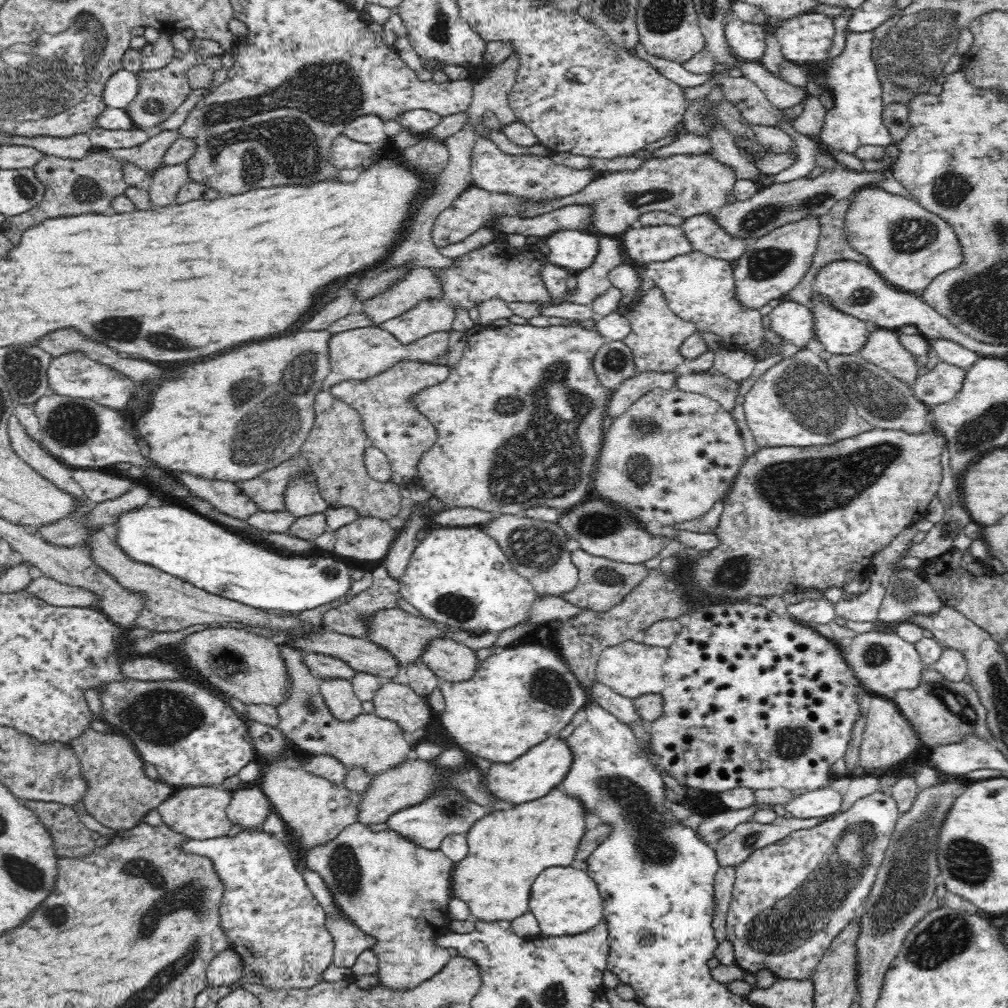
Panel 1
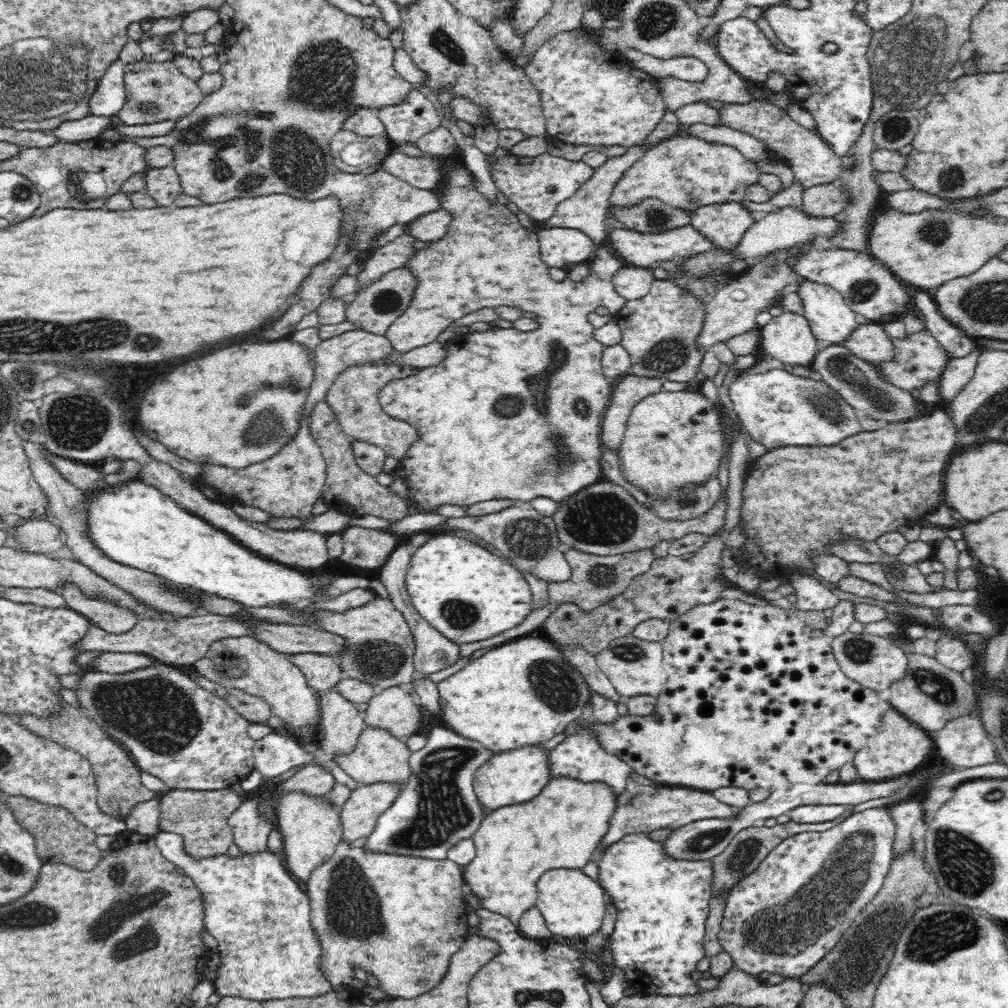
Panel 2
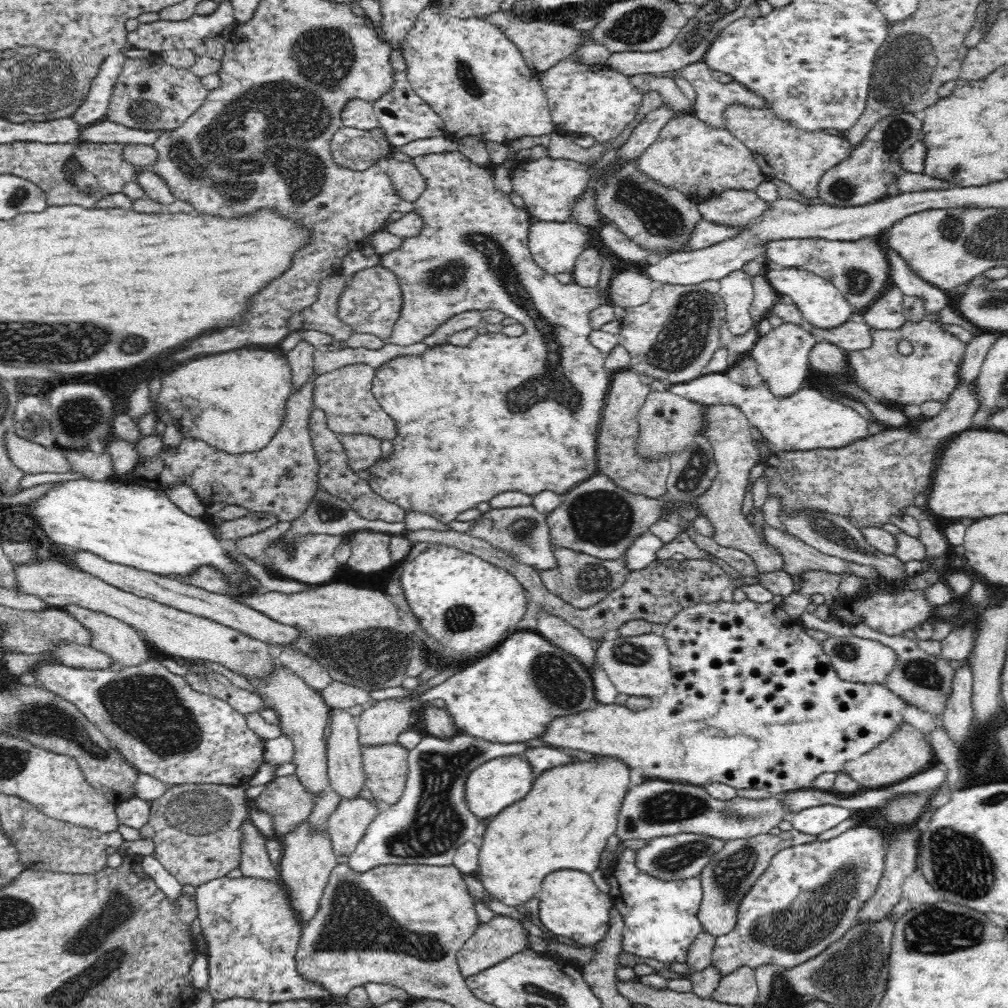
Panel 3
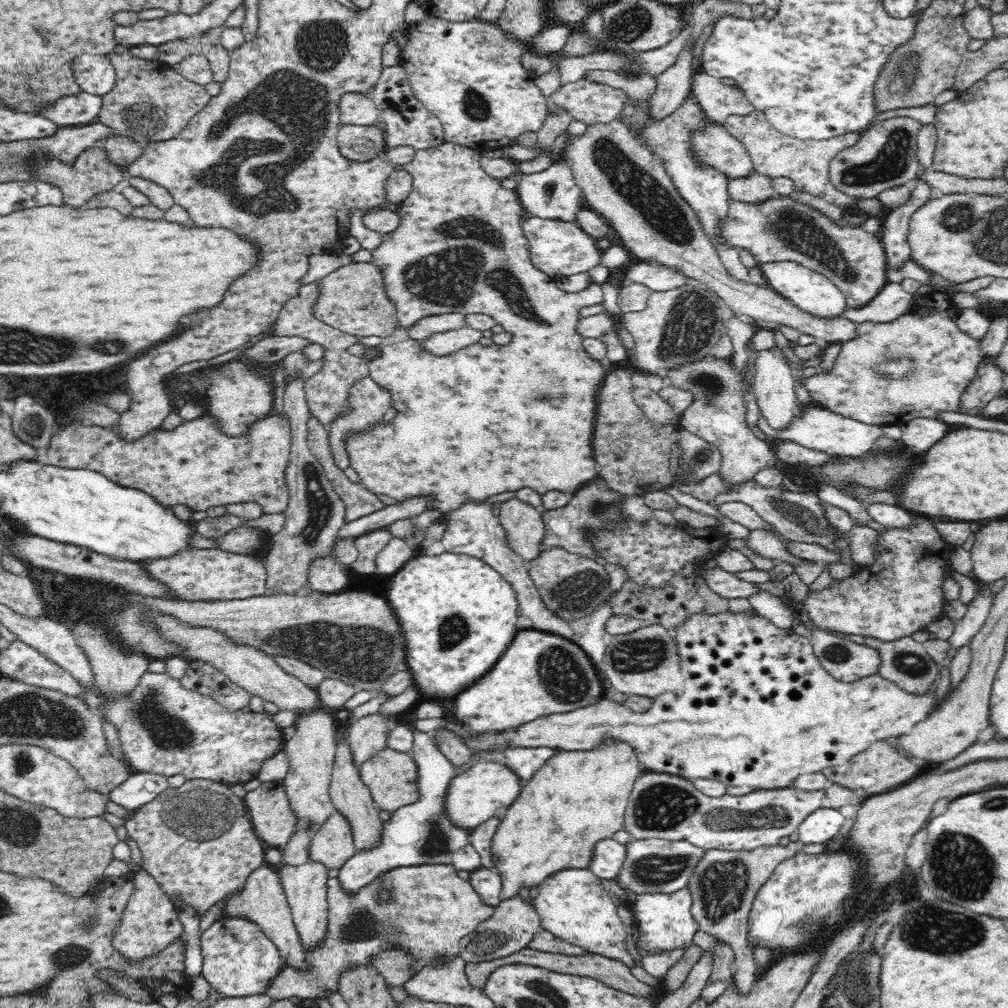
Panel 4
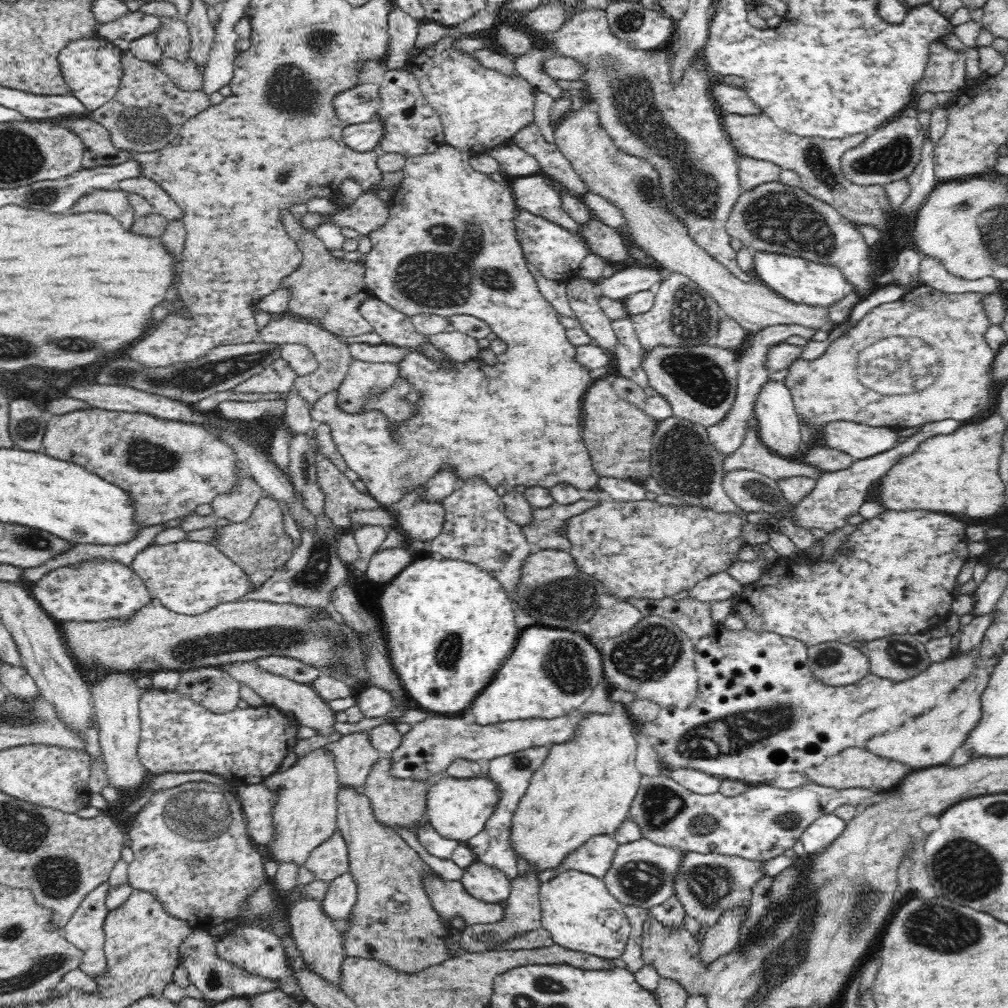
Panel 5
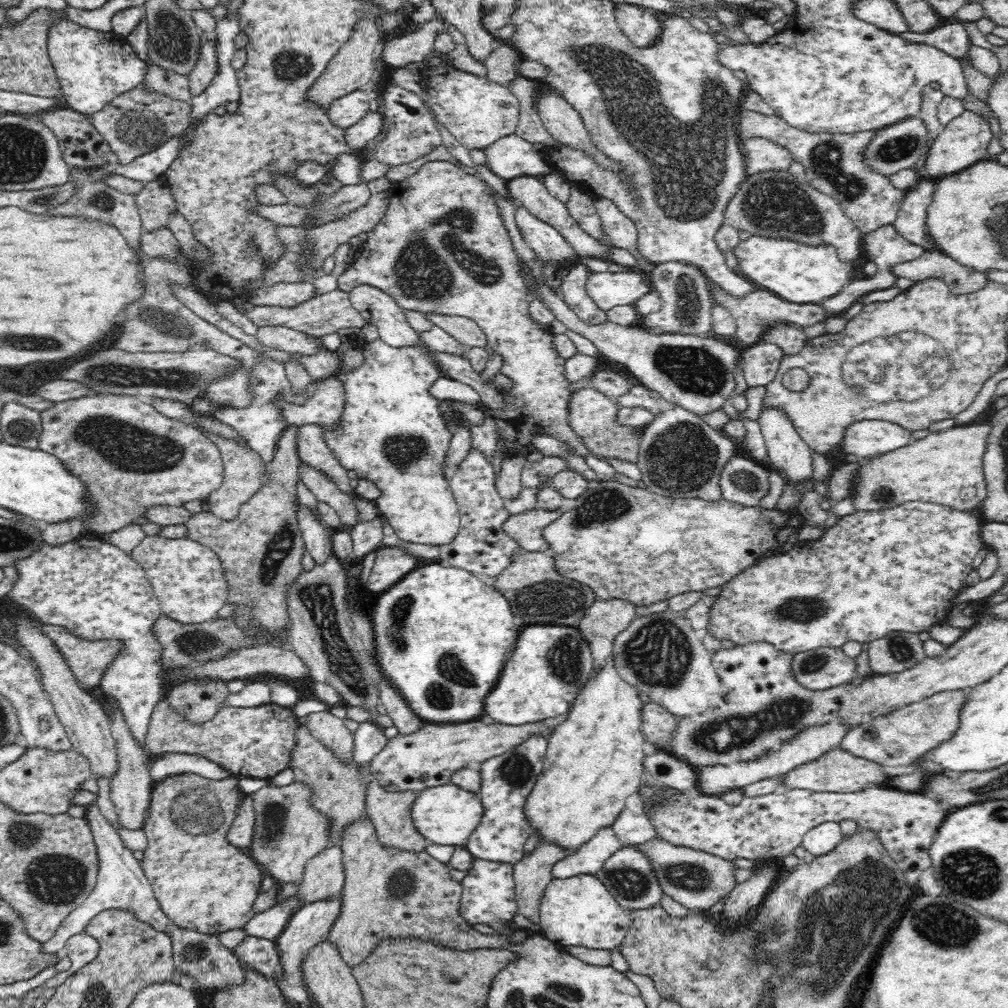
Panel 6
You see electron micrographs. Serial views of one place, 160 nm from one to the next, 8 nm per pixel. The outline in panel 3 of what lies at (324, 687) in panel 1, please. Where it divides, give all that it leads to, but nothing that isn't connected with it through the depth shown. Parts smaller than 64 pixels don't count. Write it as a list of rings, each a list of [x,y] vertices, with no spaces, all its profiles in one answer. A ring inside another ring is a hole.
[[[331,709],[329,716],[330,734],[327,737],[328,778],[331,791],[336,792],[343,800],[358,800],[366,786],[363,769],[362,747],[358,743],[357,718],[350,715],[347,709]]]

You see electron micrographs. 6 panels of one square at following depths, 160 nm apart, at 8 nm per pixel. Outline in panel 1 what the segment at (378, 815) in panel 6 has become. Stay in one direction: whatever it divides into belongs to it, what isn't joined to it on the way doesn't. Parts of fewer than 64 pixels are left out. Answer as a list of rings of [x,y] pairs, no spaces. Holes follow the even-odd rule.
[[[285,643],[281,645],[281,655],[291,678],[291,695],[276,708],[276,728],[279,728],[290,741],[310,753],[336,757],[336,760],[347,766],[348,770],[364,770],[373,777],[408,762],[408,752],[412,745],[404,738],[404,731],[400,729],[400,725],[375,714],[362,713],[348,722],[332,717],[320,695],[320,680],[312,675],[312,671],[302,661],[306,655],[304,651],[288,647]]]

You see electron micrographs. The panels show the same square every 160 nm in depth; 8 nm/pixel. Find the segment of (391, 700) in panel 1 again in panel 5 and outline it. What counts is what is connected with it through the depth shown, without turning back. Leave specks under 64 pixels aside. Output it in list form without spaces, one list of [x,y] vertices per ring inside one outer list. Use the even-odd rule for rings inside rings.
[[[368,732],[341,735],[338,740],[327,743],[320,749],[332,755],[340,789],[352,788],[357,794],[363,792],[372,765],[383,757],[370,745]]]

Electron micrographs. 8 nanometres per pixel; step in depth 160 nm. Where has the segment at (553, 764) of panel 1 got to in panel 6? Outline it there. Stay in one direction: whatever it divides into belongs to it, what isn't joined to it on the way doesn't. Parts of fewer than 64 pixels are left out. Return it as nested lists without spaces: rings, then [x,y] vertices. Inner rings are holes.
[[[454,784],[428,788],[417,794],[410,815],[416,831],[429,843],[462,848],[481,824],[483,805],[479,794],[467,792]]]

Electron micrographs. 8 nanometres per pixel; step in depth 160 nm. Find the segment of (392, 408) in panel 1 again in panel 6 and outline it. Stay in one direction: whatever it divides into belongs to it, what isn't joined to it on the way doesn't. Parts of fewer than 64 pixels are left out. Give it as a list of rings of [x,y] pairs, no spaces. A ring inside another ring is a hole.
[[[264,326],[257,330],[259,342],[272,350],[280,350],[287,354],[311,356],[327,350],[322,346],[320,337],[298,332],[285,327]]]

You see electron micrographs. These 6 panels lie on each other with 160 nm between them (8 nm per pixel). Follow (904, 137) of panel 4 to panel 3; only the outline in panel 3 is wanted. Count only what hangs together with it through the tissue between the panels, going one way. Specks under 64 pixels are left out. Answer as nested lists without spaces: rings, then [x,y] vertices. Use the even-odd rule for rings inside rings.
[[[912,113],[891,114],[881,118],[864,138],[852,147],[844,160],[828,168],[818,183],[819,197],[827,205],[850,207],[870,204],[887,194],[888,186],[901,174],[908,173],[901,165],[901,154],[922,138],[921,116]]]

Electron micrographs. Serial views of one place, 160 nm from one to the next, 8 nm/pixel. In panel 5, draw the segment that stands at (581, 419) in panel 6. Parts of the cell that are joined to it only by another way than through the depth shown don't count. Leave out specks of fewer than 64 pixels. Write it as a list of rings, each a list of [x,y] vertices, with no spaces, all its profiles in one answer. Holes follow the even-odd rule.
[[[607,377],[594,380],[586,388],[580,413],[583,414],[582,441],[599,476],[624,478],[636,483],[650,476],[650,440],[657,428],[657,422],[637,405],[616,395]]]

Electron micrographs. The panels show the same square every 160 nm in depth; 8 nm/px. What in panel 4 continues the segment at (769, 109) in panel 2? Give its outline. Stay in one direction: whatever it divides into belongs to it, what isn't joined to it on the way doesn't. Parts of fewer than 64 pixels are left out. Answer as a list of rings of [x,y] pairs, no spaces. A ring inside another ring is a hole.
[[[755,110],[746,116],[730,115],[724,120],[722,127],[730,136],[740,141],[752,159],[752,165],[760,174],[778,178],[785,176],[794,181],[797,189],[818,196],[830,204],[835,204],[850,213],[866,213],[858,203],[864,199],[840,192],[830,180],[829,166],[831,160],[845,148],[851,147],[860,140],[860,133],[846,133],[826,140],[797,139],[777,131],[763,112]]]

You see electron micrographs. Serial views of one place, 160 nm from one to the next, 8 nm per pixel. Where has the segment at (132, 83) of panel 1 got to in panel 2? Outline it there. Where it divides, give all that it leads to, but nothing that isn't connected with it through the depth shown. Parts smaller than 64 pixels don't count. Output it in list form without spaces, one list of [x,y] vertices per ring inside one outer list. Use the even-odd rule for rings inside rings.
[[[119,58],[108,64],[89,100],[90,115],[114,116],[124,106],[124,66],[125,63]]]

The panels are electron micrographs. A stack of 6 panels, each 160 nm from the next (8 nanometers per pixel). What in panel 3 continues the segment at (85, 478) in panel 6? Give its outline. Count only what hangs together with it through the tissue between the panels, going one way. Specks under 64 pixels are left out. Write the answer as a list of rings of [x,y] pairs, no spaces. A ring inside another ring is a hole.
[[[314,376],[297,392],[292,393],[284,408],[284,419],[280,429],[274,432],[272,440],[256,452],[228,454],[206,444],[199,438],[183,436],[175,447],[162,446],[154,456],[140,456],[140,461],[128,476],[119,476],[112,464],[112,455],[107,452],[107,445],[102,452],[93,452],[88,448],[58,447],[70,463],[70,472],[82,476],[124,484],[144,485],[156,491],[168,490],[177,484],[186,484],[202,499],[210,509],[219,506],[236,505],[249,512],[263,512],[276,516],[279,521],[298,518],[312,496],[316,494],[318,478],[318,461],[310,441],[309,419],[314,408],[312,388]]]

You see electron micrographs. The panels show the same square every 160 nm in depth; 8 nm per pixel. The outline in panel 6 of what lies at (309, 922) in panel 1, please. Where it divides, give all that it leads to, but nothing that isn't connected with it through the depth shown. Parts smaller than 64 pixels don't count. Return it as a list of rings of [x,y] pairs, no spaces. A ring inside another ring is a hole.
[[[247,936],[236,948],[235,956],[266,978],[276,978],[282,972],[276,943],[256,936]]]

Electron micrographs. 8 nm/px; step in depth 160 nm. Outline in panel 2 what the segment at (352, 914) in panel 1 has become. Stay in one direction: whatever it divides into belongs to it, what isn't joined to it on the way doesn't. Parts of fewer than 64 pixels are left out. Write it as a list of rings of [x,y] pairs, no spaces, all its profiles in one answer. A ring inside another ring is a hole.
[[[338,843],[336,852],[324,864],[312,871],[307,882],[307,888],[304,888],[310,900],[312,929],[314,929],[316,937],[318,937],[318,943],[320,943],[318,969],[330,982],[331,990],[344,991],[346,988],[349,988],[350,982],[357,977],[356,969],[360,969],[365,974],[372,975],[378,979],[378,990],[380,991],[377,991],[374,995],[376,999],[381,999],[384,994],[403,999],[413,999],[436,988],[449,971],[451,956],[454,955],[454,952],[458,952],[468,936],[468,928],[471,922],[466,917],[468,914],[467,900],[463,896],[461,889],[464,882],[463,868],[448,858],[432,860],[420,857],[386,855],[386,853],[364,853],[362,848],[351,848],[348,843]]]

